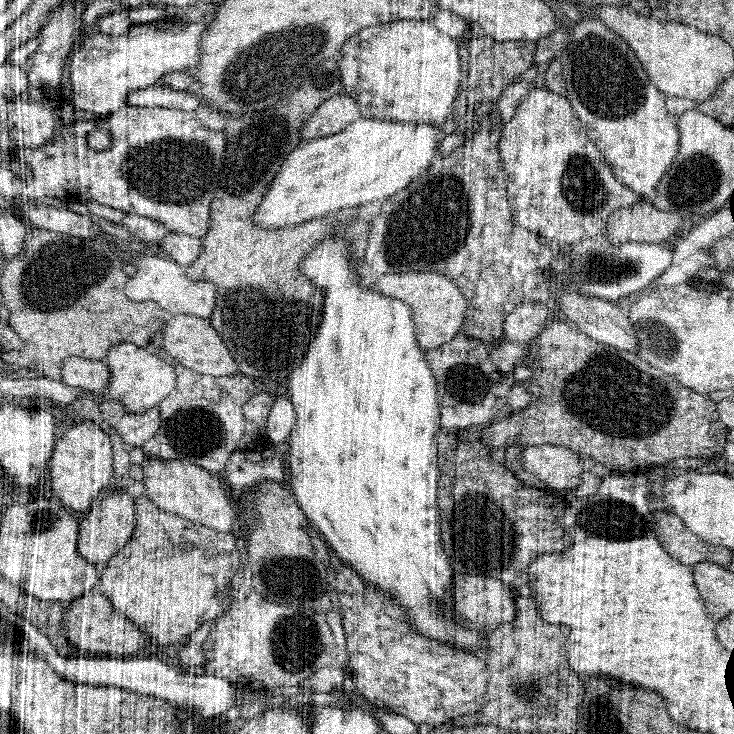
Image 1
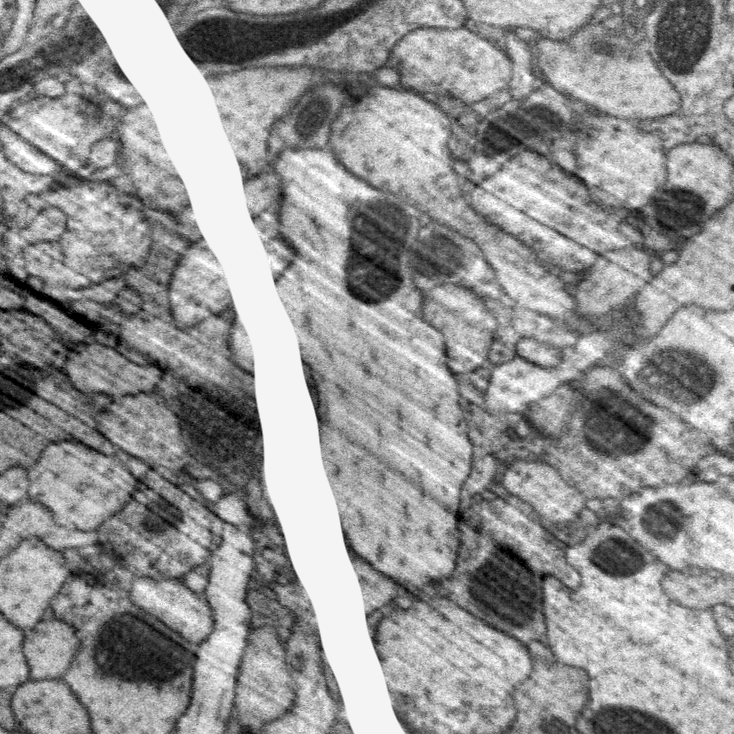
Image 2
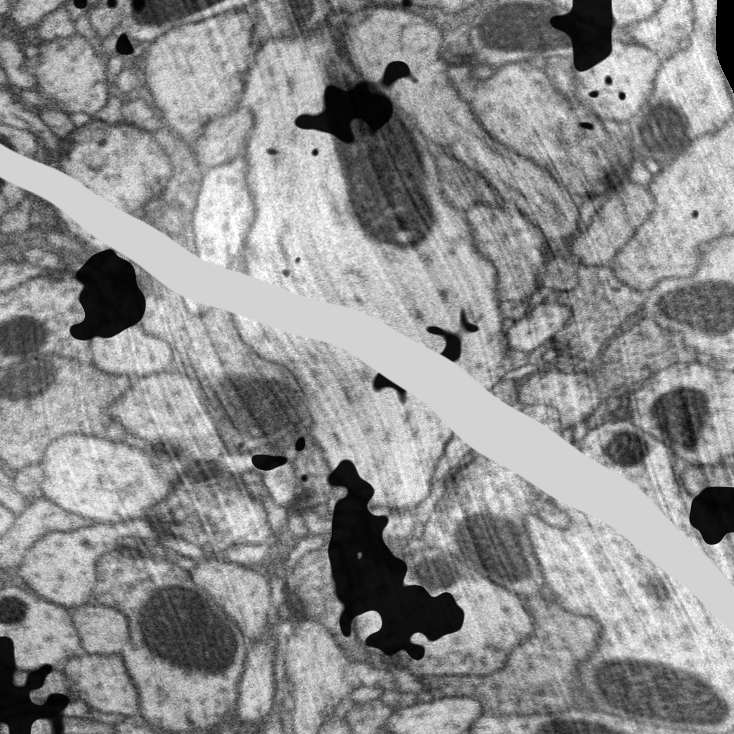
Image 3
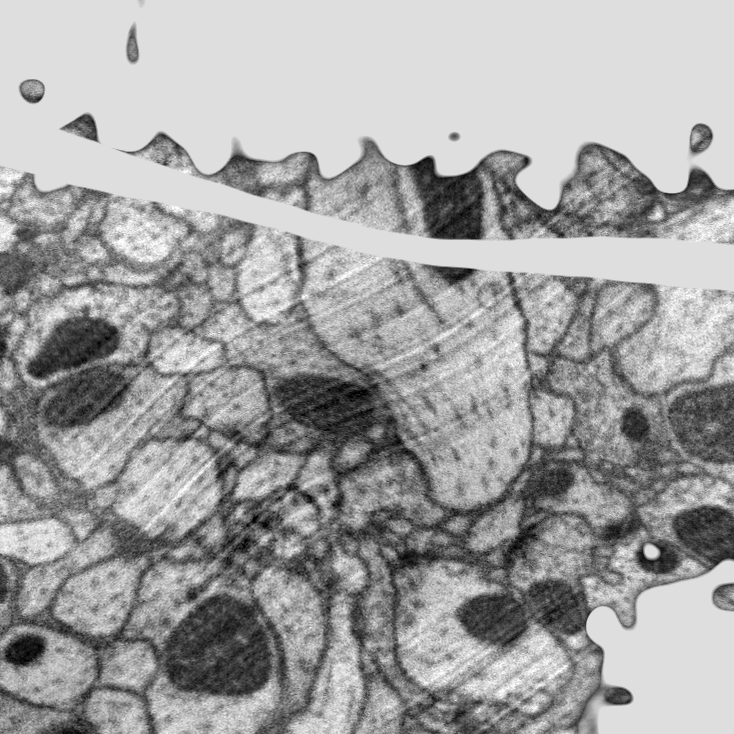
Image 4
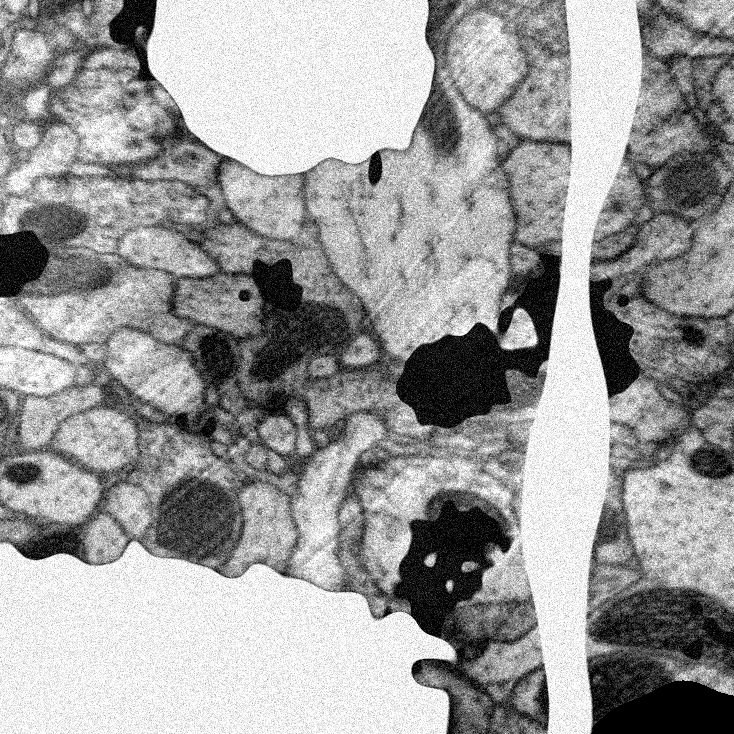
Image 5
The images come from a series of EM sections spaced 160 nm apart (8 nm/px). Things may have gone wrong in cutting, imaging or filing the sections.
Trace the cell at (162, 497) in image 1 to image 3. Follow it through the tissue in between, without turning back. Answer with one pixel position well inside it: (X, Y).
(245, 593)

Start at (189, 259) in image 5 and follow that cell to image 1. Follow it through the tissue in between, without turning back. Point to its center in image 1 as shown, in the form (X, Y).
(161, 280)

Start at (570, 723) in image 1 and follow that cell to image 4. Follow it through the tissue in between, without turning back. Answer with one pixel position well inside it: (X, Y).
(593, 671)

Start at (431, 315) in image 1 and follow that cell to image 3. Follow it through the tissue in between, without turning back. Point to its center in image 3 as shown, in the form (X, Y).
(515, 246)

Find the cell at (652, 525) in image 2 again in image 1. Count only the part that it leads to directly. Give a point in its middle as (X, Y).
(729, 513)

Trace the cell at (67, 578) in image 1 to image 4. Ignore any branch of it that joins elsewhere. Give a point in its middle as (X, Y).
(31, 663)

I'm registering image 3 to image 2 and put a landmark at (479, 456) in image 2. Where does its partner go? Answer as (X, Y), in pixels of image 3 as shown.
(512, 372)

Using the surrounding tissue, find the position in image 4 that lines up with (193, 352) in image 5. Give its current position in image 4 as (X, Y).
(195, 460)

